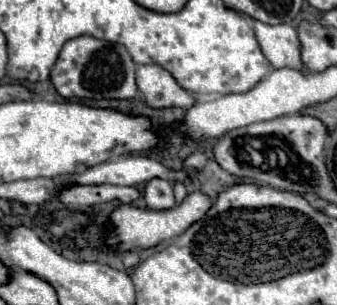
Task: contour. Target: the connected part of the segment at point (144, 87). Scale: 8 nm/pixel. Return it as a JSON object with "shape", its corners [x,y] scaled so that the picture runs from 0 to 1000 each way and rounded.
{"shape":[[[409,213],[404,220],[404,279],[427,311],[427,331],[451,357],[540,351],[558,357],[582,338],[564,298],[540,292],[528,266],[475,213]]]}

